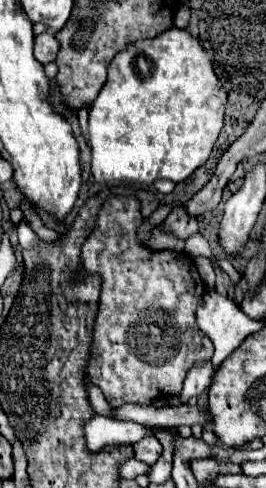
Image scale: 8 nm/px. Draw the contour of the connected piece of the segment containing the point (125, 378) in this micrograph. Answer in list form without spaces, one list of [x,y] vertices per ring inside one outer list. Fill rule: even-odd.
[[[112,196],[104,202],[98,214],[98,226],[88,236],[80,254],[78,278],[98,274],[102,278],[100,304],[94,322],[94,338],[90,346],[90,358],[86,364],[86,376],[92,384],[102,388],[108,404],[118,408],[126,402],[148,404],[154,398],[166,398],[180,394],[186,372],[198,360],[212,358],[212,342],[196,326],[196,306],[206,286],[196,270],[196,264],[186,254],[174,250],[152,252],[138,244],[136,228],[140,226],[140,202],[132,196]]]

